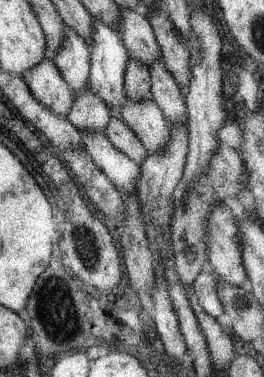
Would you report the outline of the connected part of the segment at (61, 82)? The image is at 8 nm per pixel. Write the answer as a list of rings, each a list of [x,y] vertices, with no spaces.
[[[44,57],[40,64],[30,68],[30,72],[24,72],[23,79],[42,106],[58,116],[68,116],[74,96],[53,60]]]

